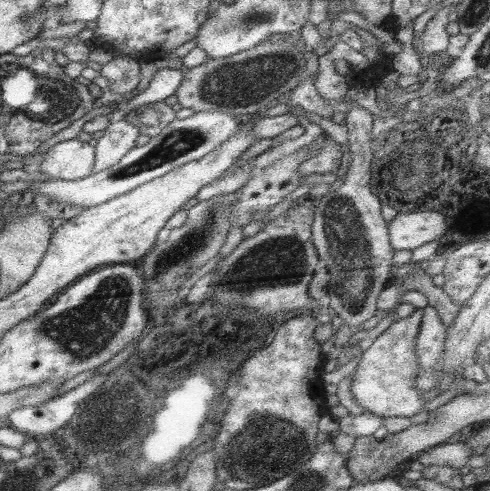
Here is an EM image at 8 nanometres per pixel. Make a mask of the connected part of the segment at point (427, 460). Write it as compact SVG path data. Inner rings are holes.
M451 440L420 452L414 459L424 467L435 464L451 466L458 469L467 465L469 456L470 450L462 442Z

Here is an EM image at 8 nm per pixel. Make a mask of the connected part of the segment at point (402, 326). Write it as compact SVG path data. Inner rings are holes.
M415 309L409 316L397 319L387 327L385 331L379 334L373 341L373 344L359 355L361 360L357 362L352 372L350 382L350 394L356 404L375 416L387 417L407 417L423 410L423 404L428 397L420 390L415 388L415 375L417 370L417 357L415 357L415 339L419 332L419 325L422 319L422 309Z

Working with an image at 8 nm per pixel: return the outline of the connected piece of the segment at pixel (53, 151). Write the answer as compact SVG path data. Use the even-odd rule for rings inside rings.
M75 137L53 145L43 153L40 172L46 178L77 180L92 174L94 146Z

